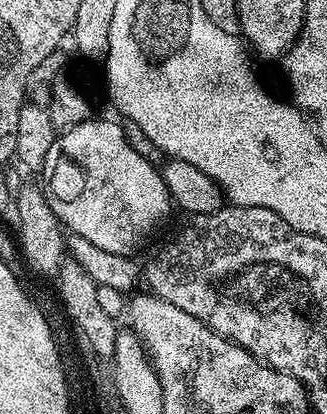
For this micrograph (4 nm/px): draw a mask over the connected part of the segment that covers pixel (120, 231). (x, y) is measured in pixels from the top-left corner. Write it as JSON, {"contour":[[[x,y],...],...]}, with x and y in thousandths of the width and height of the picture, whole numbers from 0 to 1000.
{"contour":[[[278,285],[245,304],[199,312],[187,324],[168,326],[159,362],[147,362],[147,382],[135,382],[122,423],[141,483],[180,534],[223,568],[269,575],[269,585],[306,594],[306,604],[343,604],[343,614],[391,618],[419,611],[434,577],[526,505],[526,486],[492,413],[465,391],[453,391],[453,382],[404,362],[373,302],[361,295],[346,300],[336,290]]]}

